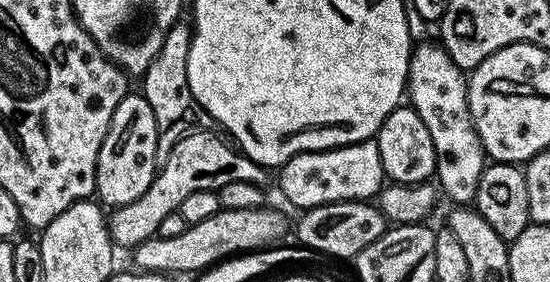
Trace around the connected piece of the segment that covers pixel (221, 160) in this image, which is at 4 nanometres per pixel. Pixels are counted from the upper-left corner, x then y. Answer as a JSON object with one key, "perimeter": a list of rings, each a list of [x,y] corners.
{"perimeter":[[[189,131],[172,147],[166,162],[150,182],[150,190],[146,190],[142,198],[111,213],[108,233],[112,236],[113,245],[120,247],[121,244],[125,250],[131,250],[137,244],[151,240],[156,235],[162,218],[166,218],[166,214],[179,212],[184,199],[197,190],[219,192],[222,186],[226,186],[226,182],[254,182],[258,185],[265,183],[265,169],[233,147],[227,139],[219,140],[212,132],[196,131]]]}

